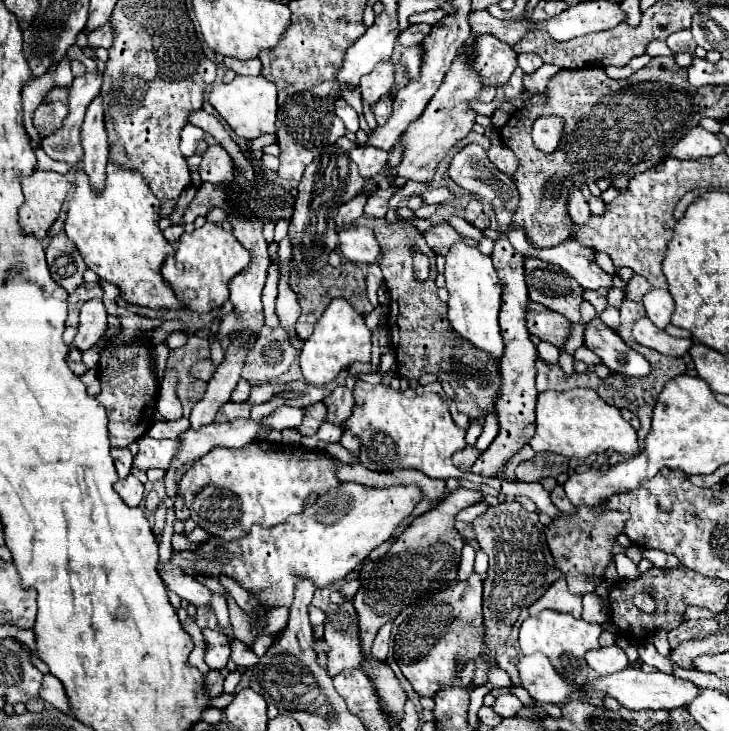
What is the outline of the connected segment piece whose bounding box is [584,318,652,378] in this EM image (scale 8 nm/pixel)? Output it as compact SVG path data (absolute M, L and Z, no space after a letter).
M600 318L588 322L588 328L584 330L584 346L596 352L612 372L620 372L632 378L644 378L652 370L648 360L640 352L630 348L614 330L604 326Z

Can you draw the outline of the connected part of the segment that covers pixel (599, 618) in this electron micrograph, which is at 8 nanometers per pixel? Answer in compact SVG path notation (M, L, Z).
M588 592L584 594L584 612L582 618L588 622L598 622L604 624L610 620L610 612L608 612L608 604L604 598L600 598L596 592Z

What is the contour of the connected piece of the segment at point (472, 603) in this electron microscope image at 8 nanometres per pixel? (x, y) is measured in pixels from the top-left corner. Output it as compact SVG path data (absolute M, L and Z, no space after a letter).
M472 572L472 576L466 582L456 582L454 586L448 586L442 592L436 592L408 608L404 608L394 624L394 660L400 666L406 680L412 684L412 688L420 696L434 696L442 686L464 686L472 680L474 660L478 658L478 652L482 648L482 578L478 572Z

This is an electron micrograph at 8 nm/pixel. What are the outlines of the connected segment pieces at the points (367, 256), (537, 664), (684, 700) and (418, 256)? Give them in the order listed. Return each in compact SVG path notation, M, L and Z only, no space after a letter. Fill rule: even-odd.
M350 226L338 234L342 256L354 264L372 264L378 258L380 246L368 226Z
M540 652L520 656L518 672L520 672L522 686L536 702L564 704L572 694L580 690L578 686L570 684L560 672L556 672L550 660Z
M624 668L622 672L594 678L592 688L602 692L604 696L616 698L622 706L626 706L630 710L644 710L644 708L648 708L648 710L672 710L672 708L686 706L698 694L698 686L688 682L688 680L680 680L680 678L674 678L670 674L662 674L662 672L646 674L646 672L634 670L634 668Z
M421 252L414 254L414 262L416 262L416 278L418 280L426 280L429 276L429 259Z

